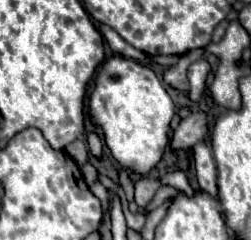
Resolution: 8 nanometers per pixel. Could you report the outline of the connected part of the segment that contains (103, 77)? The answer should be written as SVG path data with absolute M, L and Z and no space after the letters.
M111 55L99 65L95 73L95 89L91 91L91 97L89 97L89 119L93 125L99 125L103 129L103 139L119 165L129 167L141 175L149 173L167 151L169 123L173 115L175 115L175 105L151 67L135 59L125 59L121 55Z

